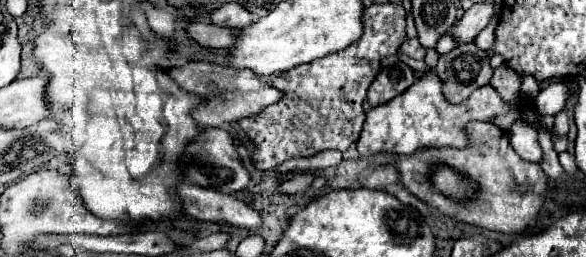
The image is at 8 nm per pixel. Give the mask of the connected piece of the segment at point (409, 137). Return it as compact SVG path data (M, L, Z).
M426 73L420 77L410 89L406 89L402 95L390 99L384 105L372 107L366 113L364 127L360 133L360 139L356 143L356 149L360 155L376 155L376 153L398 153L398 155L410 155L422 147L466 147L468 135L464 127L470 121L488 121L494 115L508 113L510 105L500 99L496 89L490 85L478 87L470 99L466 99L460 105L452 105L442 95L442 83L436 77L436 73Z

